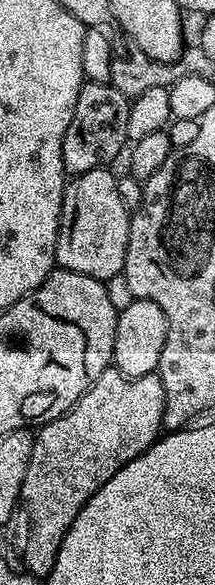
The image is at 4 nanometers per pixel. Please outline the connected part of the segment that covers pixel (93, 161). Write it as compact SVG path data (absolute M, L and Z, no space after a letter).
M108 82L106 84L84 83L79 89L77 106L69 122L69 130L63 135L63 170L72 177L85 174L94 168L106 168L119 156L123 144L128 143L129 99Z

